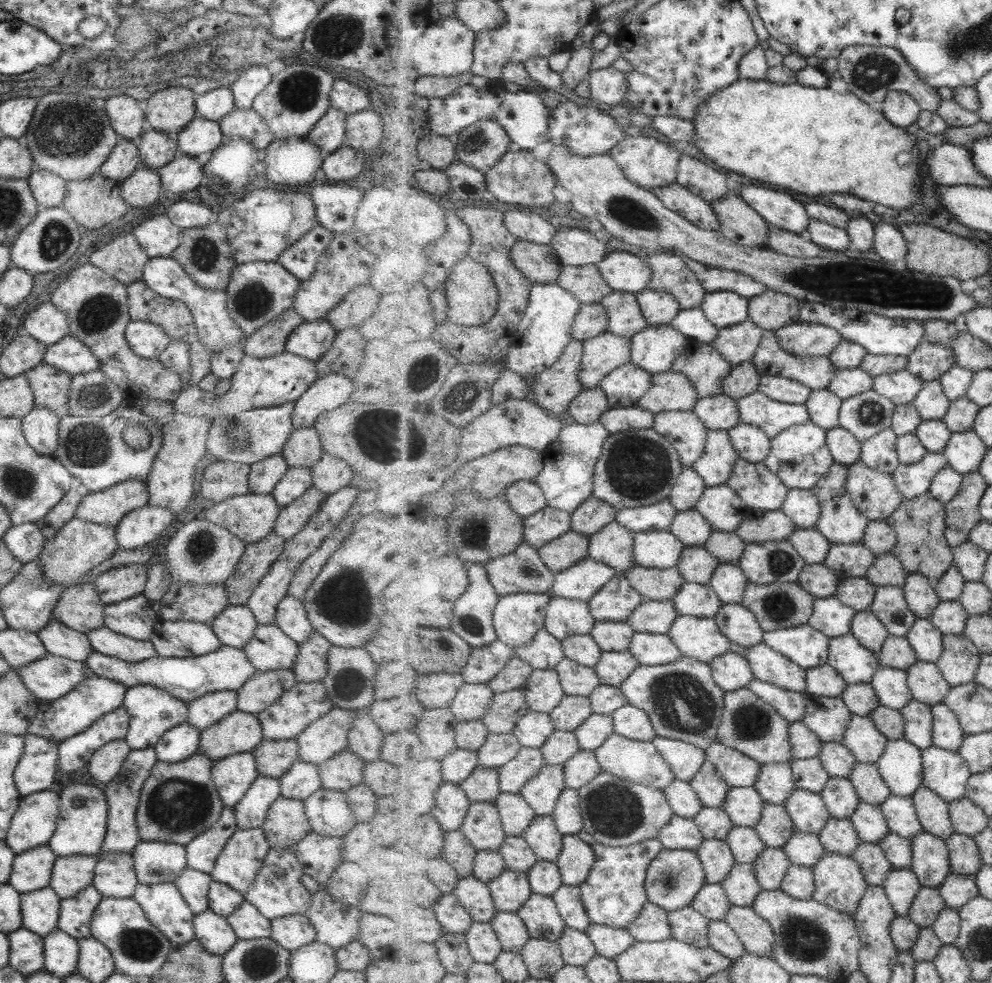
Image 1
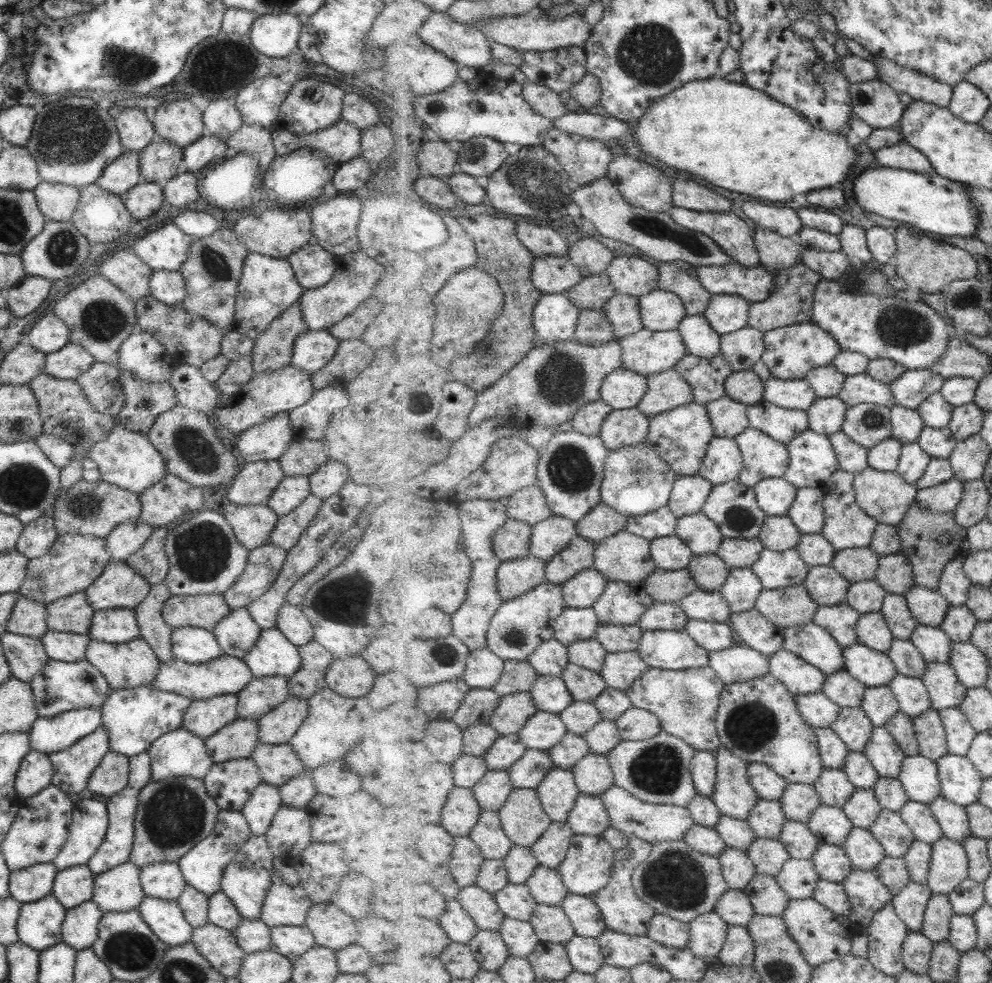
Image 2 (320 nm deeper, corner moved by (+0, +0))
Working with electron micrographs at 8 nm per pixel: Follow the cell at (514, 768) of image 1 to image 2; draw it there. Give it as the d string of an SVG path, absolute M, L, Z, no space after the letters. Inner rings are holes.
M528 749L508 773L515 787L536 789L555 767L550 751Z

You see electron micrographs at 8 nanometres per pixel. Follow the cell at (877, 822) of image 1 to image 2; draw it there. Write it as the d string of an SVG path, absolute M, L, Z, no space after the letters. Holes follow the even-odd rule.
M882 809L870 831L881 841L886 854L904 858L916 836L900 812Z

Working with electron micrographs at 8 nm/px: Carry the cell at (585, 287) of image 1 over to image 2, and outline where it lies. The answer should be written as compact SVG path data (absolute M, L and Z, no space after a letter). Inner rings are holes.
M605 273L583 277L566 294L581 309L603 309L605 302L608 303L616 293L611 277Z

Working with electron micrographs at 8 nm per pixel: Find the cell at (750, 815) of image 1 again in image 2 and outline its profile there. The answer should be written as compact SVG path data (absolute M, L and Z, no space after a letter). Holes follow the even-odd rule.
M760 798L753 807L747 822L758 838L779 839L788 818L777 800Z

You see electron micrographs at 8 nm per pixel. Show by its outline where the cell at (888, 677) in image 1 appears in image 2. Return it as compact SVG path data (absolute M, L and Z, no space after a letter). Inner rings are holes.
M898 672L889 687L899 701L900 712L909 717L919 717L931 710L932 700L922 679Z

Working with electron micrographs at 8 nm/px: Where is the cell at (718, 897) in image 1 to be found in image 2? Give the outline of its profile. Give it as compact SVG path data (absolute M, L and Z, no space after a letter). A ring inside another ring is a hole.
M729 888L723 896L720 896L715 912L723 917L728 924L747 927L756 916L752 900L748 893L737 888Z

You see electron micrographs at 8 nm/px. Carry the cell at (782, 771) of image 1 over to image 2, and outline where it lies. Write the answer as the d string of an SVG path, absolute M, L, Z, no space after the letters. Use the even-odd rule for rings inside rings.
M789 782L779 802L788 819L807 823L819 808L822 800L812 784Z

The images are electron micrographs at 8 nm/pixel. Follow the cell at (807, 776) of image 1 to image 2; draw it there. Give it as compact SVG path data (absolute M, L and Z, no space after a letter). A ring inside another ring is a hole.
M825 768L820 779L813 786L817 789L823 803L841 808L844 808L857 789L843 768Z

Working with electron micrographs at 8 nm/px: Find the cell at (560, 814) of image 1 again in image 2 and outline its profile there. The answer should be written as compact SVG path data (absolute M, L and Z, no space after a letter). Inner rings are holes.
M580 793L575 808L566 822L577 835L603 835L612 826L604 801L599 797Z

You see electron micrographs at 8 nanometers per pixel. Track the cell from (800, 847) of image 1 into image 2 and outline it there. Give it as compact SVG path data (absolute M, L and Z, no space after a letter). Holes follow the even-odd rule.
M821 843L812 859L823 880L842 883L854 869L846 850L834 844Z

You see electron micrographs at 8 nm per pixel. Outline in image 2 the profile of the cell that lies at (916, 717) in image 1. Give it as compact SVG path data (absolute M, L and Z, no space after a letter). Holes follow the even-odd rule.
M931 708L925 715L913 718L913 722L921 755L937 760L949 753L948 736L939 711Z

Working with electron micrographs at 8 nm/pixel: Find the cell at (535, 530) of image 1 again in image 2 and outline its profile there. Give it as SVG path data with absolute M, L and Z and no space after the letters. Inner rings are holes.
M552 515L549 519L533 525L530 554L550 561L578 535L577 522Z

